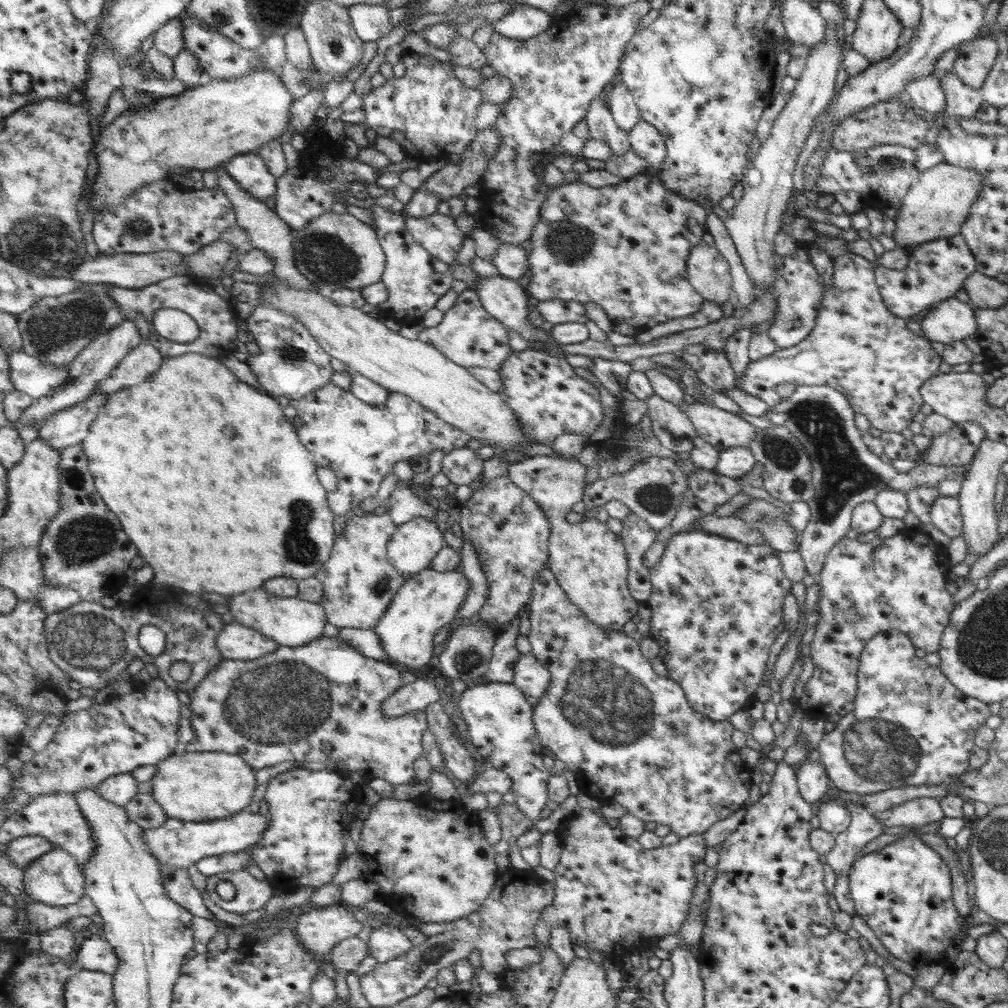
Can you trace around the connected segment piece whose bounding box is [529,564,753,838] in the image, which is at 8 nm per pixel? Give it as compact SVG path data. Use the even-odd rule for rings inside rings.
M547 564L533 580L533 598L529 604L533 610L533 628L529 632L533 656L553 672L549 694L535 706L535 722L543 746L567 764L583 794L589 792L589 796L605 802L605 806L619 804L631 816L643 820L643 824L665 824L681 838L703 836L713 822L727 818L749 802L753 770L741 762L739 748L731 742L733 724L729 720L707 718L693 710L677 682L659 678L651 670L651 662L641 656L639 644L633 638L627 638L623 632L605 634L595 628L565 596L555 572Z

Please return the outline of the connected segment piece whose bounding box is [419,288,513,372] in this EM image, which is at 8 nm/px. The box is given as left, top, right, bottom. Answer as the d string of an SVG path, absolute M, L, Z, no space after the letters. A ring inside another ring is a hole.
M467 288L455 302L451 310L445 312L443 322L437 328L421 328L419 340L437 346L445 356L453 362L469 368L469 370L495 370L501 372L505 362L511 358L509 346L509 330L503 322L495 320L491 312L485 308L481 294L473 288Z

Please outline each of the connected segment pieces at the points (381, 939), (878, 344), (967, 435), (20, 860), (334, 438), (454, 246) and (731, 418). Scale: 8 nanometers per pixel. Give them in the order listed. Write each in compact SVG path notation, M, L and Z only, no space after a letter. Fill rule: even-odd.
M383 924L379 930L373 930L369 938L369 946L371 946L371 956L379 964L387 964L397 958L403 958L415 948L409 936L401 928L395 928L391 924Z
M849 252L849 254L843 254L841 258L835 258L835 260L833 260L833 278L831 278L831 284L823 284L823 292L821 292L821 300L819 300L819 310L815 312L815 326L813 326L813 330L807 334L807 338L801 340L797 346L791 346L791 348L777 348L777 350L775 350L773 354L769 354L769 356L763 356L763 358L759 358L759 360L751 360L751 362L747 364L745 372L743 372L741 376L737 376L735 388L741 390L741 392L745 392L745 394L757 396L757 398L763 400L767 406L775 406L775 404L781 402L779 394L775 392L775 388L777 388L779 384L793 384L793 386L797 386L797 388L799 388L799 386L827 386L827 388L831 388L831 390L841 392L841 394L847 398L847 402L851 404L851 408L853 408L855 412L861 412L861 414L867 416L867 420L869 420L869 424L871 424L873 428L877 428L877 430L881 430L881 432L895 432L895 434L899 434L903 428L909 428L913 416L921 410L923 398L921 398L919 388L921 388L921 384L923 384L925 380L929 380L929 378L933 378L933 376L939 376L937 370L939 370L939 364L941 364L941 362L943 362L941 356L937 356L937 354L933 352L933 348L929 346L929 340L917 338L915 334L911 334L911 332L907 330L907 320L901 320L901 318L893 316L893 314L885 308L885 302L883 302L883 298L881 298L881 294L879 294L879 288L877 288L877 284L875 284L875 264L871 264L871 262L863 260L861 256L855 256L855 254Z
M955 424L949 434L939 434L931 438L927 452L919 454L927 464L967 464L985 438L985 432L977 424Z
M29 836L29 838L17 838L11 844L7 844L7 856L13 864L17 864L19 868L29 868L37 858L49 854L51 850L55 850L57 846L45 838L45 836Z
M325 384L301 400L291 400L291 404L299 412L297 416L303 420L303 426L299 426L301 442L305 442L305 446L311 450L317 466L327 466L335 470L339 476L339 490L329 492L329 502L331 502L335 516L345 516L345 512L357 510L363 498L369 498L369 496L377 498L379 486L383 478L393 470L395 462L399 460L407 462L407 460L413 460L413 456L429 454L439 448L445 454L449 454L453 450L465 448L465 444L471 440L471 436L467 436L463 430L457 430L453 424L439 418L433 410L425 408L421 402L405 394L391 394L385 406L373 406L357 398L357 394L353 392L347 392L335 384Z
M435 212L421 218L407 216L407 222L417 242L423 244L431 252L431 256L451 266L459 262L461 248L465 248L467 240L473 240L473 234L459 230L455 220L451 220L447 214Z
M699 400L695 404L681 402L677 406L683 410L683 414L693 424L697 438L713 446L717 452L731 448L731 446L747 448L757 430L751 424L737 418L735 414L709 406L707 402L699 402Z

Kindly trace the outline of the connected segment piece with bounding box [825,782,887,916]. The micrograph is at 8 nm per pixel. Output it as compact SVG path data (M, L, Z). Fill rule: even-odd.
M829 782L829 786L827 786L825 800L833 802L833 804L837 804L837 806L845 806L845 808L849 810L849 816L851 816L849 828L847 828L845 832L841 832L841 834L835 834L833 848L825 854L825 862L831 866L831 870L833 870L835 876L837 876L837 878L835 878L835 888L833 888L833 892L831 892L833 898L835 898L835 902L837 902L837 906L839 906L841 910L849 912L851 916L855 916L855 906L853 906L853 900L851 900L851 896L849 896L849 872L851 872L851 866L853 866L853 862L857 860L857 854L859 854L873 838L885 834L885 828L887 828L887 826L881 824L865 806L843 800L843 792L841 792L839 788L835 788L831 782Z

